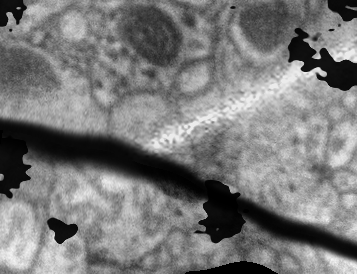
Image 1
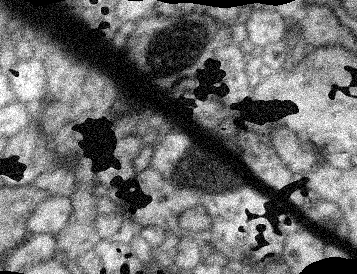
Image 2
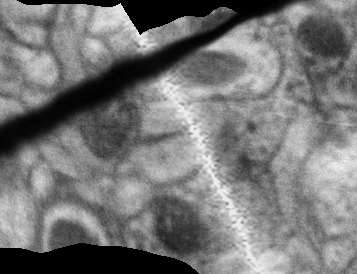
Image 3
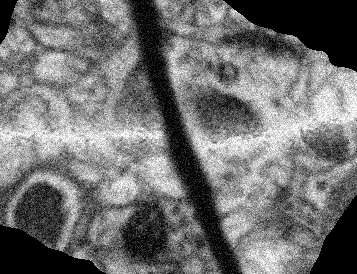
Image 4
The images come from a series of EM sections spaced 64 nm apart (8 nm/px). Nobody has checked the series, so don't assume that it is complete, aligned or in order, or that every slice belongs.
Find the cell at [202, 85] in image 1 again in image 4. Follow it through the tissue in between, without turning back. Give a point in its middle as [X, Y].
[122, 188]

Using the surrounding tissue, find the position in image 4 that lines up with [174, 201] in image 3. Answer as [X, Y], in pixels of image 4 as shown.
[160, 213]

